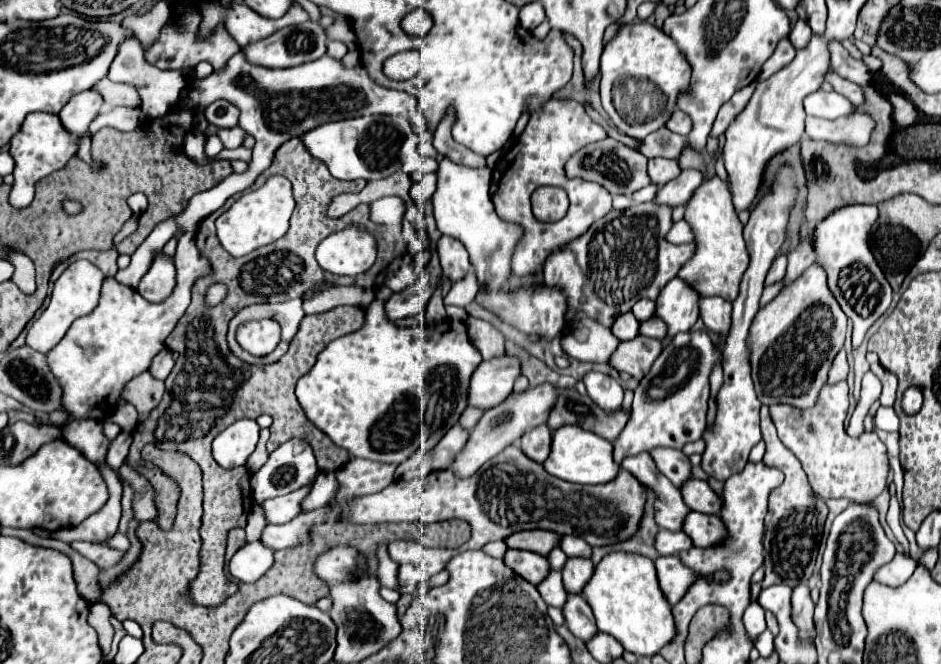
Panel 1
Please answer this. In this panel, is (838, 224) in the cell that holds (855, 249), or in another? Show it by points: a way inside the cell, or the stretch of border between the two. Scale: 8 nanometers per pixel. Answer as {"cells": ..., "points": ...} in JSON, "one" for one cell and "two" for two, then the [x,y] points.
{"cells":"one","points":[[842,238]]}

